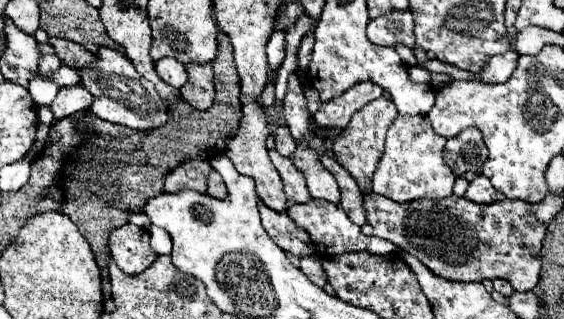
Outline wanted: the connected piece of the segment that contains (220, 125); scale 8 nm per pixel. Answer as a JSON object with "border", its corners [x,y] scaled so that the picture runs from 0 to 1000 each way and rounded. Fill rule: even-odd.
{"border":[[[388,94],[388,163],[385,182],[378,188],[378,219],[381,219],[381,320],[371,345],[346,345],[342,332],[335,332],[332,320],[317,320],[300,332],[300,382],[289,401],[278,408],[236,408],[236,401],[222,401],[215,389],[197,389],[186,382],[172,364],[154,364],[147,376],[147,408],[154,414],[168,414],[176,420],[176,433],[161,433],[158,451],[144,458],[144,470],[137,470],[137,483],[129,483],[129,495],[122,502],[115,545],[119,558],[112,564],[112,589],[119,602],[119,627],[112,646],[112,665],[137,702],[140,727],[154,746],[154,759],[161,765],[165,790],[168,790],[168,815],[179,840],[179,878],[183,878],[183,928],[186,940],[197,934],[197,890],[193,890],[193,771],[190,771],[190,746],[193,727],[200,727],[204,715],[229,702],[229,677],[239,665],[254,665],[257,652],[257,627],[278,614],[289,602],[293,583],[293,552],[321,508],[339,502],[339,495],[378,495],[388,464],[399,464],[399,445],[413,426],[413,414],[420,414],[424,376],[427,376],[427,313],[424,313],[424,238],[420,238],[420,213],[413,194],[413,150],[406,119]]]}

